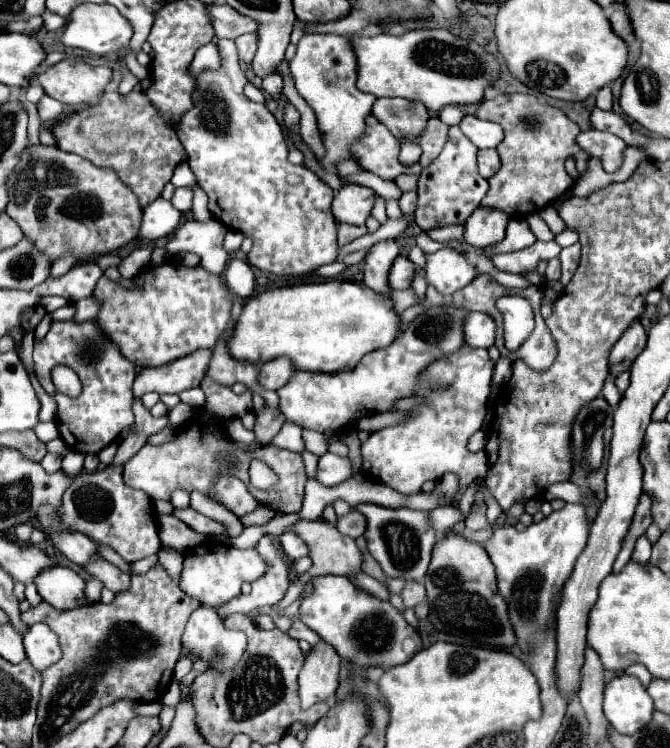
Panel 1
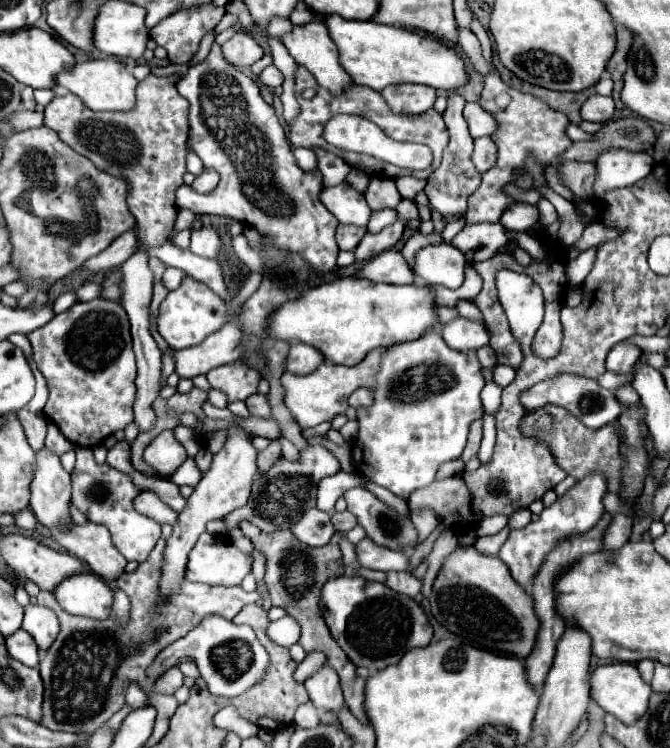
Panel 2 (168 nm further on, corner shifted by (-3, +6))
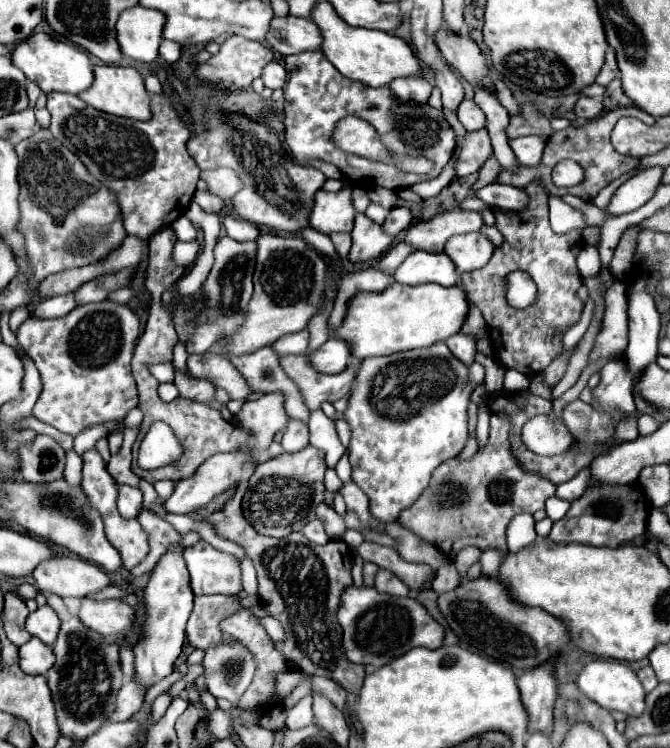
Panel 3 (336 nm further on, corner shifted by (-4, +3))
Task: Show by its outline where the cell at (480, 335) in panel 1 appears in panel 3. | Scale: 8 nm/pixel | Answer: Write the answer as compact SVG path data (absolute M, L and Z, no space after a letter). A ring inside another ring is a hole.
M456 333L456 335L452 335L452 337L446 339L446 345L452 351L452 355L458 357L464 365L472 365L474 363L476 345L474 345L474 339L472 337L462 335L462 333Z

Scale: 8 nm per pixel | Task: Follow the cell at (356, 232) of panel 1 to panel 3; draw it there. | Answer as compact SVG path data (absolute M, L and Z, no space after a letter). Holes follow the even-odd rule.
M332 233L330 239L332 239L336 251L340 253L340 257L346 259L348 253L350 253L350 247L352 247L352 237L350 237L350 233Z

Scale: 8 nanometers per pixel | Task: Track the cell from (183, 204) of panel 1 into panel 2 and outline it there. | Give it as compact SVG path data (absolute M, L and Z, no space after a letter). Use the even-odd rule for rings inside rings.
M205 170L201 176L197 176L197 180L193 182L193 188L201 194L207 194L215 190L217 184L219 184L219 174L215 170Z

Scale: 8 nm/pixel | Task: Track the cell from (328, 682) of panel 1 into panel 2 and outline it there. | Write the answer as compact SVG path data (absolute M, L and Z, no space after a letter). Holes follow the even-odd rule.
M323 666L315 676L305 682L305 690L311 702L321 710L341 710L343 708L343 694L339 686L339 676L333 668Z

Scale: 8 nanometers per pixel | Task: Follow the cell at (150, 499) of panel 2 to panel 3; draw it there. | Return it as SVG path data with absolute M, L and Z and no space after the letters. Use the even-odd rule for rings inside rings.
M120 485L118 487L120 497L118 497L118 509L122 517L138 517L138 511L142 509L142 491L140 489L132 489L128 485Z

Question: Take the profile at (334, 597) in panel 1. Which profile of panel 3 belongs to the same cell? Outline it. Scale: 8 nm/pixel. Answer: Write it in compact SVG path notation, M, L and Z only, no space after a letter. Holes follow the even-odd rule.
M350 585L340 593L338 623L342 627L344 655L352 663L382 667L396 657L402 657L414 647L438 649L444 641L444 629L432 615L412 597L392 597L374 587Z

